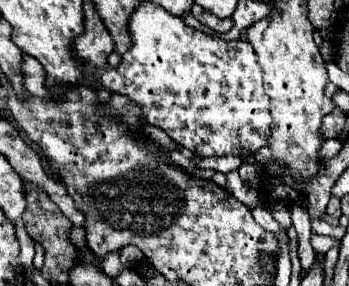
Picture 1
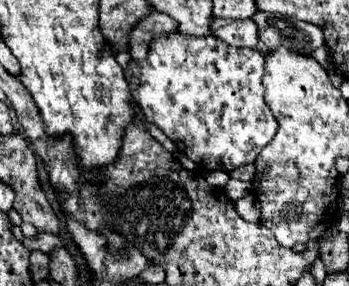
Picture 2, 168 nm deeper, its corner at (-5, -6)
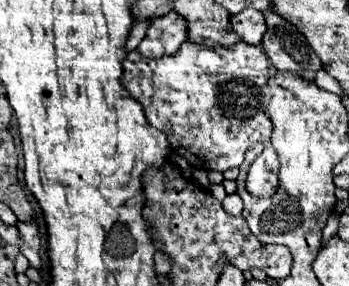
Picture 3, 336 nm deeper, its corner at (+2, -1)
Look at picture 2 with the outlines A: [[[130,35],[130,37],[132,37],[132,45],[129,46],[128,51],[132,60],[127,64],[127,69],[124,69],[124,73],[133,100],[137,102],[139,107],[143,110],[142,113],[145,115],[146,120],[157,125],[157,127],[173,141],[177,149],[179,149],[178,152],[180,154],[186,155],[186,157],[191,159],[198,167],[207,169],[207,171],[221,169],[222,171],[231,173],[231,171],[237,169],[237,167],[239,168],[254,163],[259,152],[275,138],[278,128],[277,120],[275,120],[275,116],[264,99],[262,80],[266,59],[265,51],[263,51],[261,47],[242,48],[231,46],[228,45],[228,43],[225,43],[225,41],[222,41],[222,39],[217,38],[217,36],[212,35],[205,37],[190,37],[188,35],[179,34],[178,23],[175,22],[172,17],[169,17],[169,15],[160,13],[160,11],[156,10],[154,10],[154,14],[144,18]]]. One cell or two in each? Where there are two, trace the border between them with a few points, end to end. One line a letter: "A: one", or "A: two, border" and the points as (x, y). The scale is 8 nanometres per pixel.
A: two, border (177, 32), (159, 38), (148, 49), (144, 59), (132, 60)

